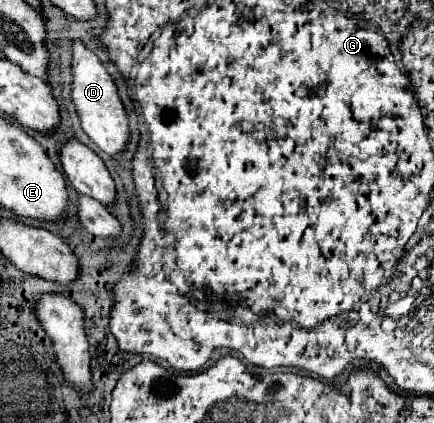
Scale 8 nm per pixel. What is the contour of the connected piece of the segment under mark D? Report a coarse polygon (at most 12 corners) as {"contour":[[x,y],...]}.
{"contour":[[71,40],[71,102],[107,154],[129,130],[117,86],[81,40]]}

